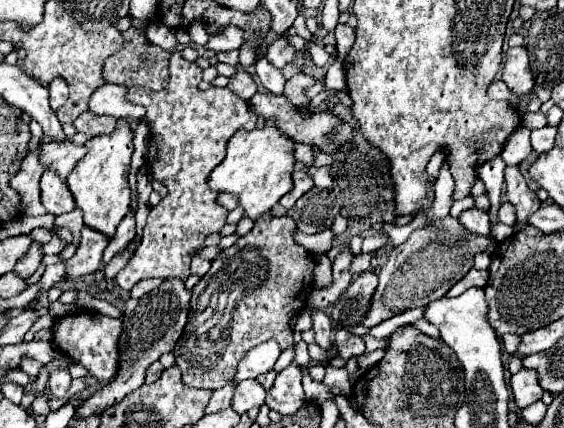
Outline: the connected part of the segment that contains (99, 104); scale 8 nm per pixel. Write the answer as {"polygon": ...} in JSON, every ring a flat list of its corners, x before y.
{"polygon":[[105,84,97,88,89,100,89,110,95,114,107,114,113,118,143,118,145,110,139,104,127,100,127,88,117,84]]}

